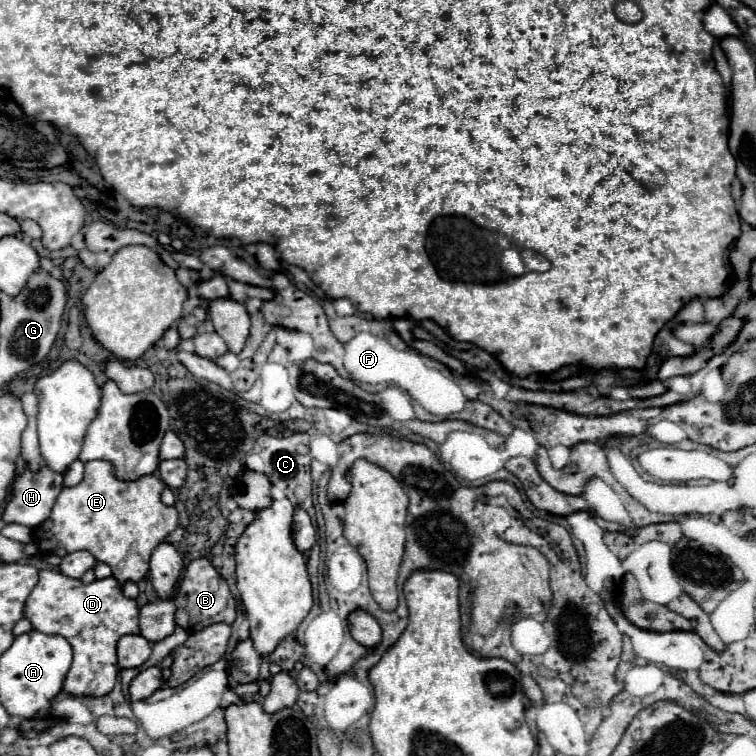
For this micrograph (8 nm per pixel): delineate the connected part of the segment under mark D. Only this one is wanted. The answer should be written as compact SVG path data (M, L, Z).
M41 570L39 582L25 602L25 618L33 630L59 634L73 648L73 664L67 672L63 690L73 696L105 696L117 682L117 640L125 634L137 634L139 606L125 598L121 584L109 576L83 584L77 578L67 578L57 570Z

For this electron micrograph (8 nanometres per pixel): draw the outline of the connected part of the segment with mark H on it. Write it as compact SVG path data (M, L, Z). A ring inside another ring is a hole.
M45 464L39 472L25 468L11 486L1 520L37 528L51 514L55 498L59 496L59 490L63 490L63 476L65 474L55 474Z

